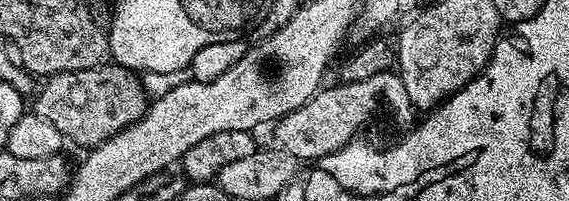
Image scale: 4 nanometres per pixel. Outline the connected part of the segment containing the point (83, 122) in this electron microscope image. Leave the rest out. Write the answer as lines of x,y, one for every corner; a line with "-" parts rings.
105,61
98,67
67,71
49,75
43,80
36,95
34,113
42,121
50,121
54,129
64,134
69,144
77,143
83,149
91,149
104,143
114,133
132,129
142,119
142,81
137,72
121,67
115,61

